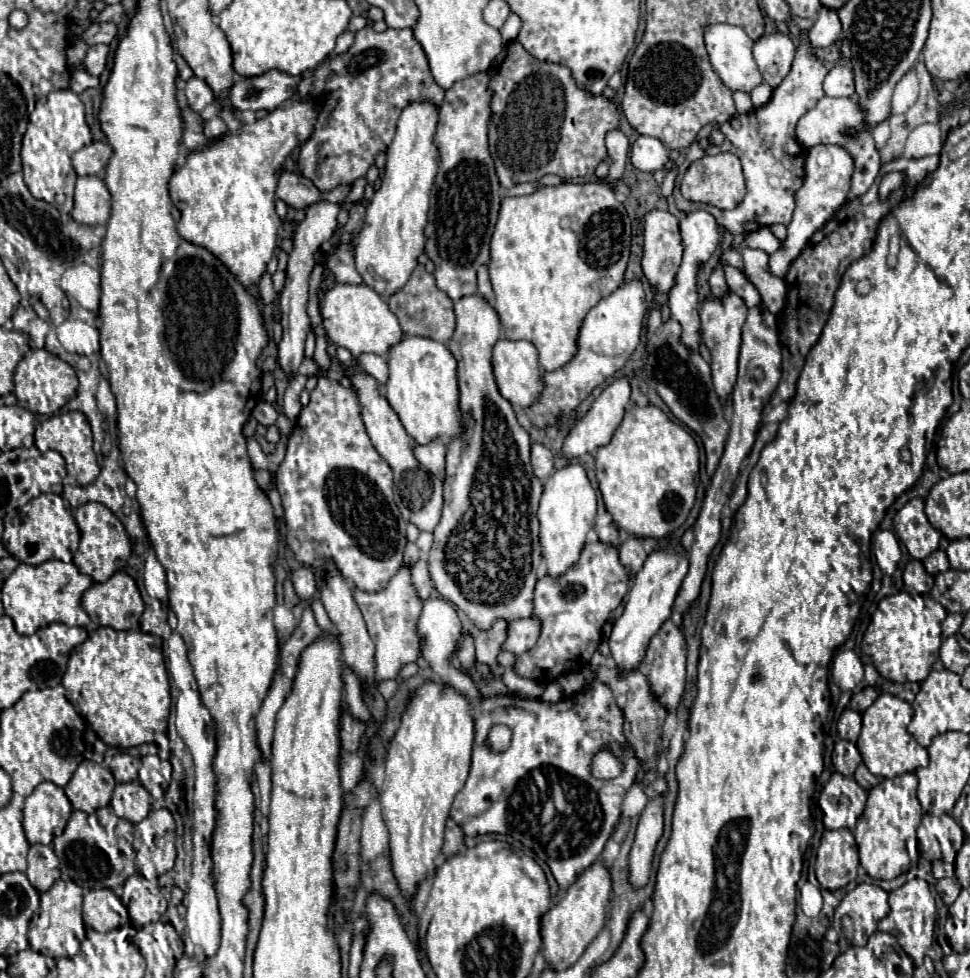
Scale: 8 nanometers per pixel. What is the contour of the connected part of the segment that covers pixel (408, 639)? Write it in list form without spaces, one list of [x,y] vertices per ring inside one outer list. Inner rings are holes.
[[[400,567],[398,575],[388,583],[380,593],[356,591],[354,599],[364,615],[368,633],[376,645],[376,681],[396,679],[402,665],[412,663],[420,655],[420,643],[416,639],[416,619],[420,617],[422,601],[416,597],[416,591],[410,583],[410,567]]]

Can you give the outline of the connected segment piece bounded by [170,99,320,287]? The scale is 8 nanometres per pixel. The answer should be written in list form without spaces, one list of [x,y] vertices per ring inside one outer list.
[[[292,99],[290,103],[278,107],[276,111],[268,113],[264,119],[256,119],[250,125],[242,127],[240,135],[228,133],[224,139],[218,139],[210,143],[208,147],[200,151],[188,153],[186,165],[176,169],[176,173],[170,179],[170,197],[172,203],[180,209],[182,217],[178,221],[178,233],[198,245],[208,249],[216,259],[220,259],[228,271],[244,285],[258,285],[262,273],[266,271],[268,261],[274,255],[280,217],[274,211],[276,201],[276,175],[282,167],[286,155],[296,147],[308,141],[308,137],[314,131],[314,123],[318,117],[320,101],[308,101],[308,99]]]

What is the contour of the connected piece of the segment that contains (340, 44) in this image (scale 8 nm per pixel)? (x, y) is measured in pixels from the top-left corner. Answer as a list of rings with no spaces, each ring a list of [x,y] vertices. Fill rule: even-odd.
[[[344,31],[344,33],[338,37],[338,41],[336,41],[336,49],[334,49],[330,56],[332,57],[344,53],[352,43],[354,43],[354,33]]]

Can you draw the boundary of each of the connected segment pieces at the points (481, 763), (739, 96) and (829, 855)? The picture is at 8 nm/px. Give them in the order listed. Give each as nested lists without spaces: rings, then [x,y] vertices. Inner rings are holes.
[[[594,679],[588,687],[570,697],[564,697],[558,703],[526,699],[520,695],[482,697],[472,701],[472,717],[476,723],[472,767],[464,789],[456,795],[452,803],[450,817],[468,837],[488,833],[514,837],[524,847],[532,849],[536,857],[550,867],[560,891],[566,891],[576,881],[576,877],[602,853],[608,837],[614,831],[614,825],[620,819],[624,795],[636,781],[638,759],[624,743],[620,707],[616,707],[610,687],[600,679]],[[498,723],[504,723],[512,729],[512,743],[504,753],[492,753],[486,745],[486,735],[490,727]],[[600,749],[612,751],[622,761],[624,771],[616,779],[596,779],[594,775],[590,775],[592,757]]]
[[[740,91],[734,93],[734,101],[736,101],[736,113],[742,115],[742,113],[750,113],[754,109],[752,101],[750,101],[750,95],[744,95]]]
[[[848,829],[824,831],[816,857],[816,878],[824,889],[842,889],[856,879],[858,847]]]

